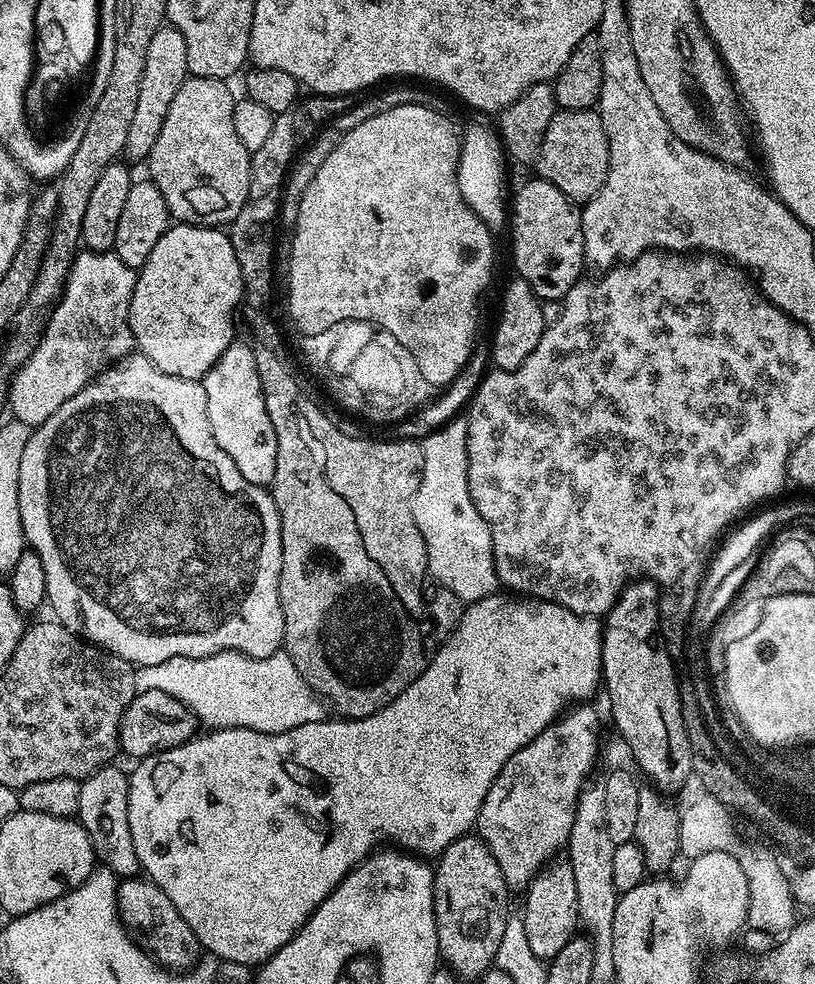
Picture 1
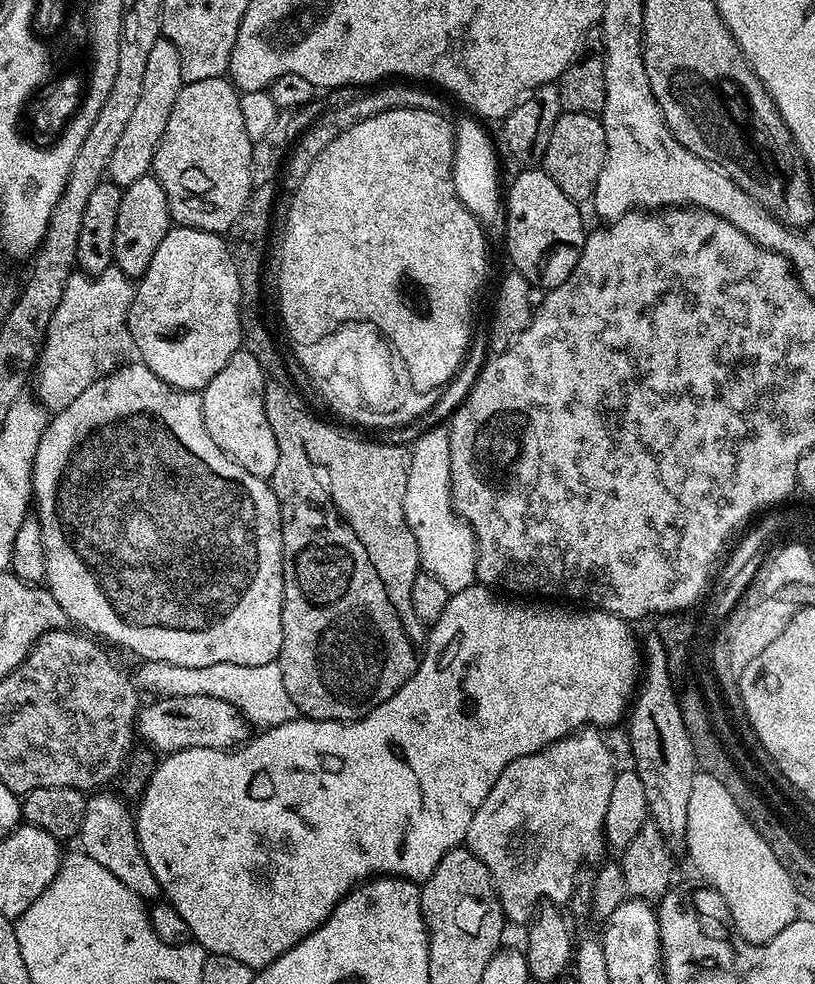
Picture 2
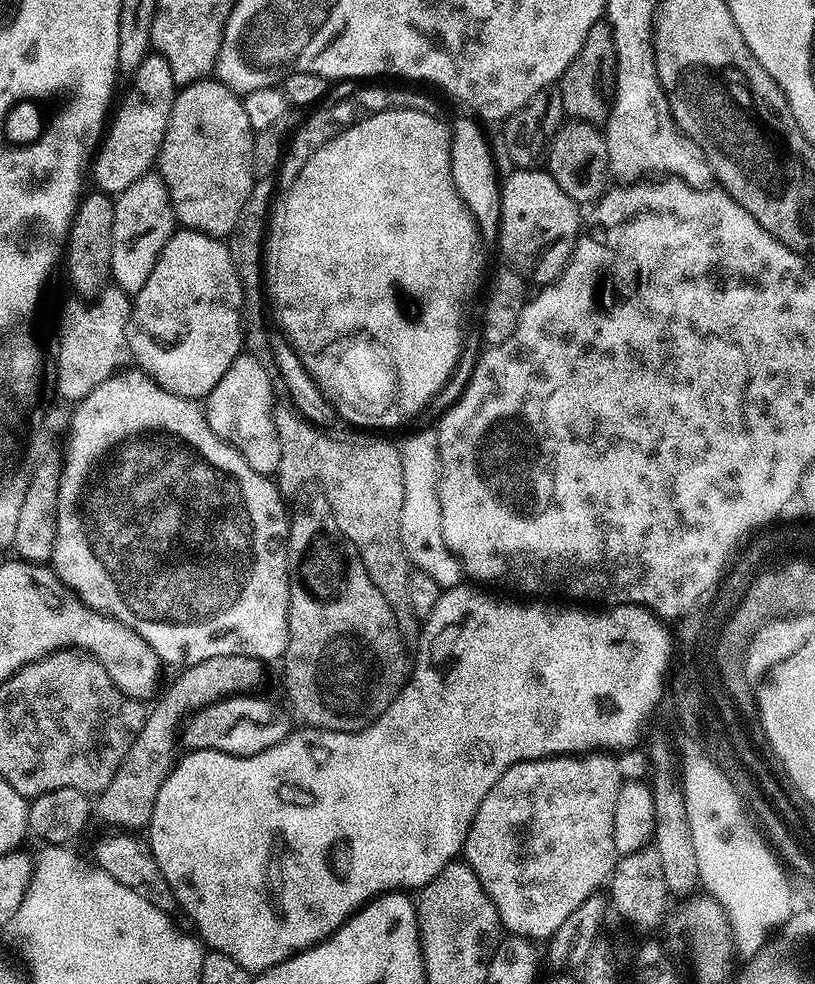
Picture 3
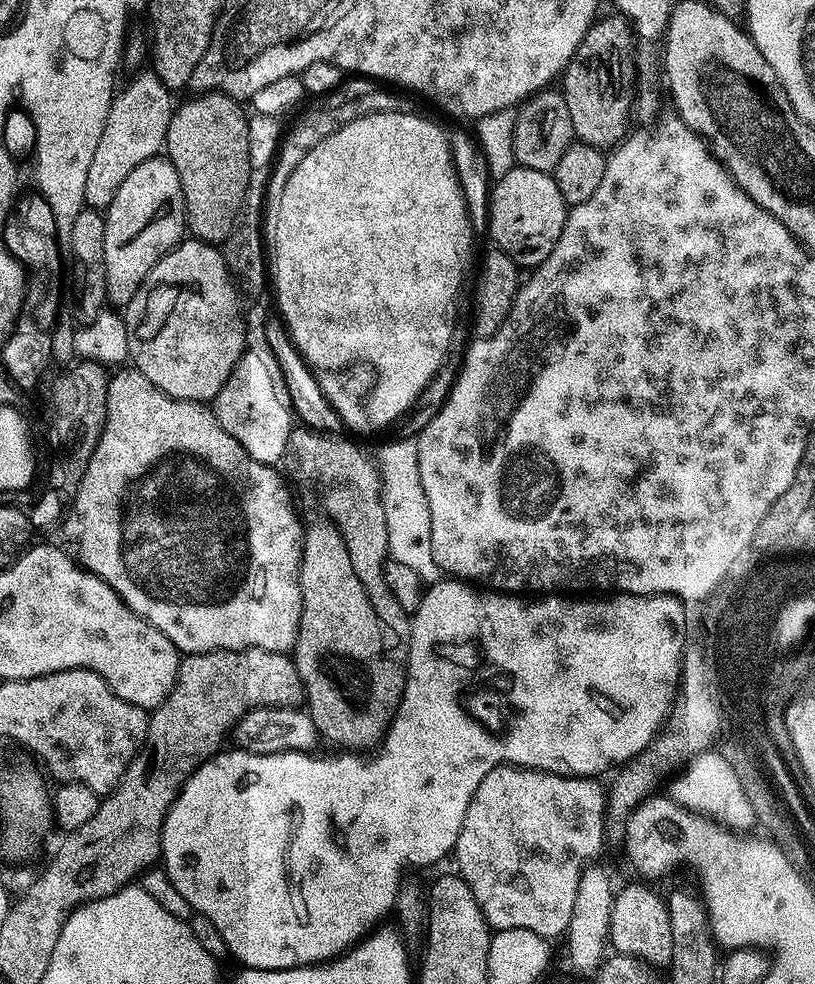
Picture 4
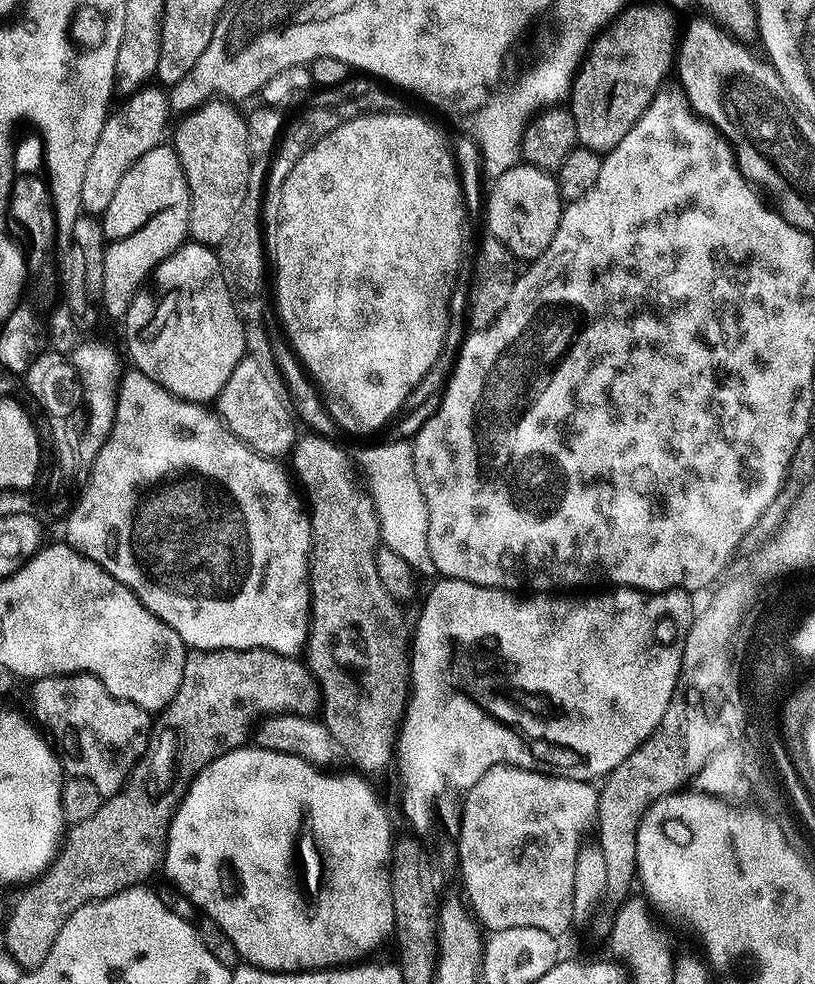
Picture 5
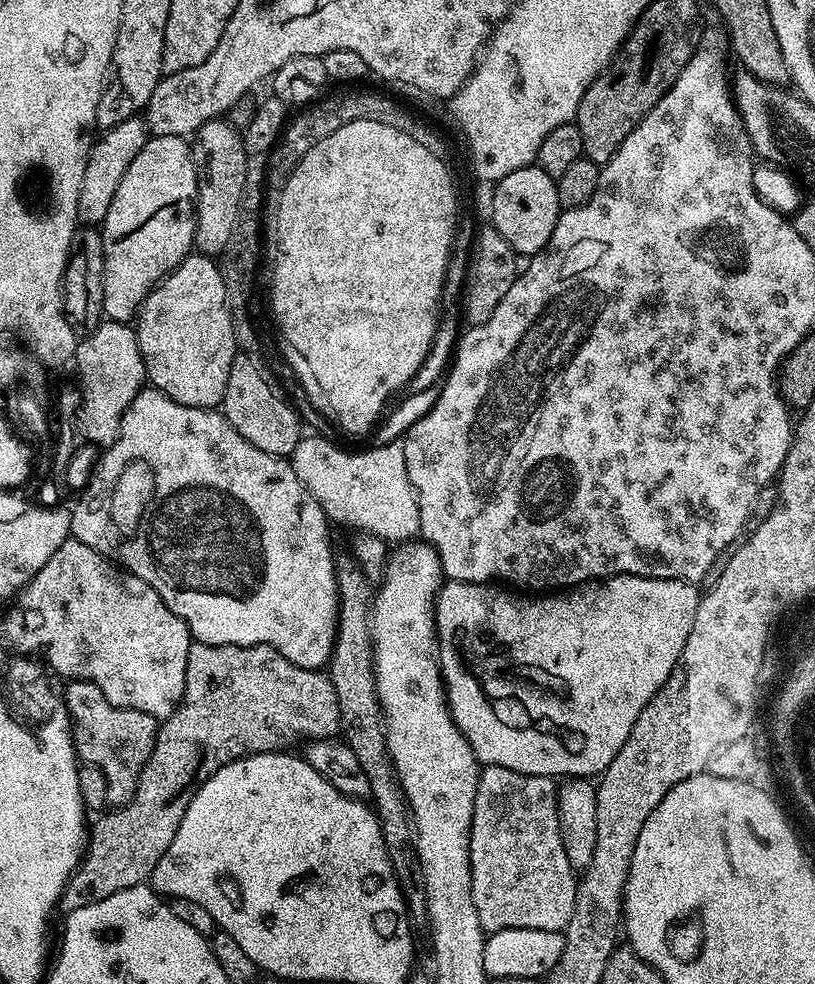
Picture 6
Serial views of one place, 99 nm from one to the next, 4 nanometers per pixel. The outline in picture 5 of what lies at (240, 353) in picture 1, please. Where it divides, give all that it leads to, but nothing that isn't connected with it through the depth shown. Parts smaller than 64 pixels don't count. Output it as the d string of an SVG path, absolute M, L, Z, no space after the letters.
M247 355L241 358L238 366L234 366L234 374L230 374L226 386L222 386L220 395L214 401L214 408L225 426L242 443L250 445L263 456L287 457L298 439L297 425L285 397L269 385L258 362Z

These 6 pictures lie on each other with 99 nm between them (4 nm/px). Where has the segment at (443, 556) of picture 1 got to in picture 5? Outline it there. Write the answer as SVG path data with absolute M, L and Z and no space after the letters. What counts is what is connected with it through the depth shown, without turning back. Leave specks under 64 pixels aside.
M396 438L393 441L393 444L376 444L373 448L364 448L354 456L354 460L358 468L360 463L360 468L364 471L363 483L372 498L372 504L376 507L383 547L394 550L394 554L402 554L413 573L420 575L421 572L424 576L435 577L437 571L434 558L430 558L428 537L430 514L426 510L422 486L418 486L418 478L414 474L412 446L404 438Z

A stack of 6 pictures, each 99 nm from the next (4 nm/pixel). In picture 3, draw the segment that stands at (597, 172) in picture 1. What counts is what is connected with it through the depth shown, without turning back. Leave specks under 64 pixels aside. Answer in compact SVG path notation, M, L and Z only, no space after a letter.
M565 122L554 134L546 153L546 171L566 190L566 194L577 205L591 205L600 199L609 187L610 165L608 147L604 141L605 133L595 124Z

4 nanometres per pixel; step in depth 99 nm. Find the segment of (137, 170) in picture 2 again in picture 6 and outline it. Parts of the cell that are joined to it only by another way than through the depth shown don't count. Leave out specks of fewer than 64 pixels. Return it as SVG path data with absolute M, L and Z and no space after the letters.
M139 115L131 116L126 122L118 122L118 126L101 131L92 145L86 162L86 174L82 174L82 190L78 190L77 221L84 226L103 225L106 210L110 210L110 202L114 198L114 190L118 190L118 182L122 182L122 174L134 162L138 150L150 139L147 123Z

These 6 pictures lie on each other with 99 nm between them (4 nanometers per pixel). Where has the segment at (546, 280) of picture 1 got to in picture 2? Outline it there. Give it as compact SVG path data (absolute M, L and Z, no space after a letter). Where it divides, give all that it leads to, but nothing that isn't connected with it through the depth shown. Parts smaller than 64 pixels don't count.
M536 166L525 167L518 175L511 177L509 184L512 185L508 190L506 188L506 220L508 216L508 256L512 259L511 267L537 289L556 288L566 282L566 278L570 278L574 269L580 267L580 256L586 251L584 220L580 217L581 205L562 194L562 190L558 190L558 182L554 182L554 178Z

